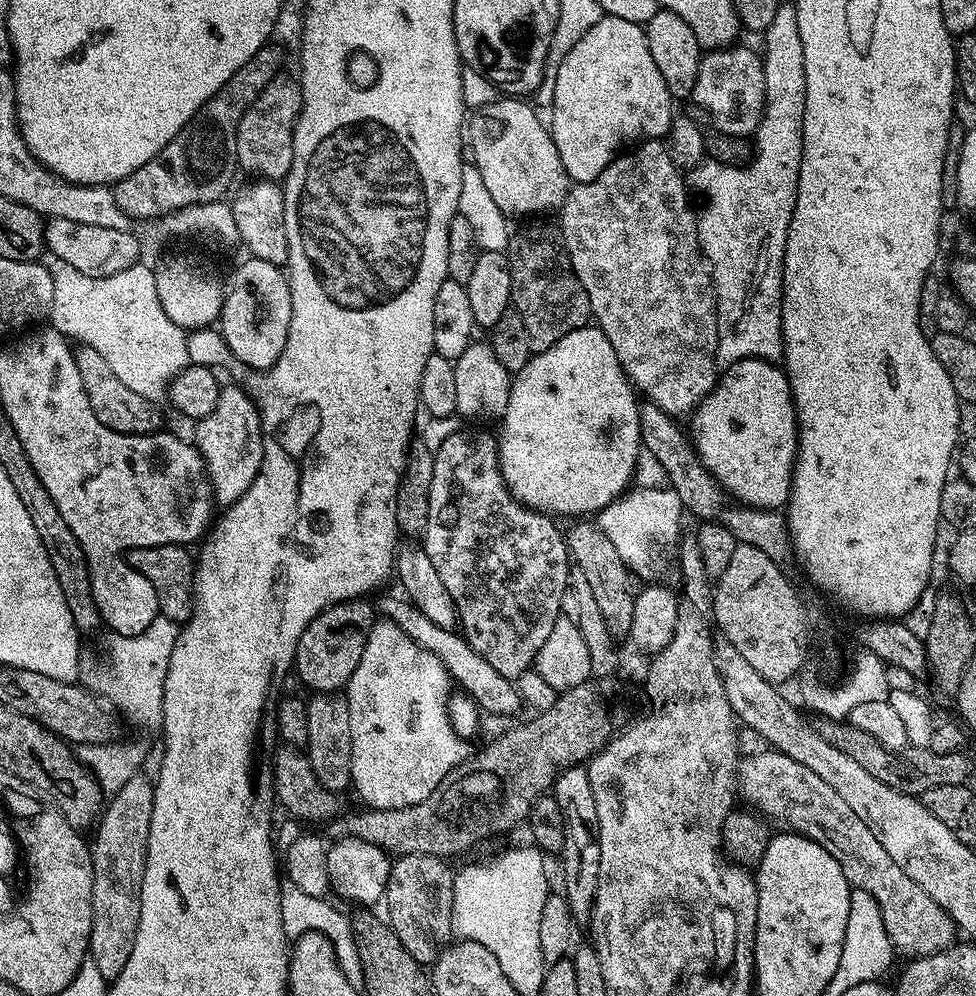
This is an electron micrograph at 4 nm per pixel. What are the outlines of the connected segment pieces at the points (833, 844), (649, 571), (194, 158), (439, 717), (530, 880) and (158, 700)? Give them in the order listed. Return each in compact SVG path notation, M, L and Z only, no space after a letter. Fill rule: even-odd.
M766 750L753 756L745 755L740 761L738 792L745 796L759 815L773 825L781 824L781 829L806 836L818 842L842 866L852 888L866 890L878 902L882 910L882 922L890 938L893 949L907 958L929 956L952 947L958 940L958 929L954 921L886 854L882 842L850 810L850 805L842 799L838 790L833 790L827 782L822 782L814 770L802 766L786 754ZM776 823L776 824L775 824Z
M644 486L631 489L614 503L604 507L596 516L596 523L606 534L606 538L617 547L623 564L639 579L642 577L650 580L655 577L653 574L660 564L660 552L654 546L668 546L672 542L674 544L680 536L680 520L682 514L684 515L681 498L670 486L663 487Z
M266 46L214 94L190 118L190 122L177 134L169 144L160 151L146 166L138 166L134 174L122 178L111 185L114 202L118 202L118 210L126 214L134 222L151 222L159 216L177 212L188 206L214 204L223 201L229 195L228 187L238 173L236 163L236 131L242 114L266 90L271 80L281 75L280 67L284 64L284 56L273 46Z
M373 623L362 658L346 685L352 739L352 784L369 809L405 808L422 802L458 765L470 755L465 737L454 729L448 717L448 701L454 681L443 662L414 642L398 625Z
M528 846L524 848L512 848L509 852L504 852L501 856L496 856L493 860L488 860L485 864L468 864L464 869L457 871L454 875L454 910L452 911L452 931L459 939L473 940L482 946L486 946L486 950L490 950L490 954L494 954L494 958L498 958L498 966L502 966L506 970L513 970L512 968L536 968L539 969L544 964L542 958L542 942L538 942L538 922L542 909L546 906L546 898L550 894L548 888L548 872L544 864L546 860L543 852L535 846Z
M156 616L154 622L139 635L113 633L106 644L106 654L98 662L90 660L80 672L80 678L89 691L102 697L126 720L146 730L159 731L162 720L162 694L170 654L179 636L179 625L165 616Z

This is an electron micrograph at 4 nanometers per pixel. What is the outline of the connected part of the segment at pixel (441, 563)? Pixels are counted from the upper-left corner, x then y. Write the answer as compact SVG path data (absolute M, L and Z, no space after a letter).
M461 430L438 446L434 478L430 481L430 518L426 518L422 546L434 570L438 570L438 578L450 590L459 631L482 658L511 682L535 665L536 655L562 615L569 591L568 541L565 533L556 529L555 522L551 515L527 508L512 497L500 469L497 437L488 432Z

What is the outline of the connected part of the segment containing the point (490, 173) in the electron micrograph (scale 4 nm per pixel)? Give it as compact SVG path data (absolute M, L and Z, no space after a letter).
M499 97L477 109L468 124L473 165L482 174L486 190L493 195L498 208L510 218L557 211L570 191L570 181L551 131L527 104L520 98Z

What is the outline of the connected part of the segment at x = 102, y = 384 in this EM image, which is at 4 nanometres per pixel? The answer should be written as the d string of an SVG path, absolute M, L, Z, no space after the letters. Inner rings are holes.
M85 344L75 349L78 374L82 374L82 386L86 386L86 398L90 398L90 410L98 414L98 422L115 432L127 436L150 436L161 431L164 416L160 413L161 405L155 400L142 398L142 394L134 394L130 386L126 386L113 372L108 369L108 364L94 350Z

